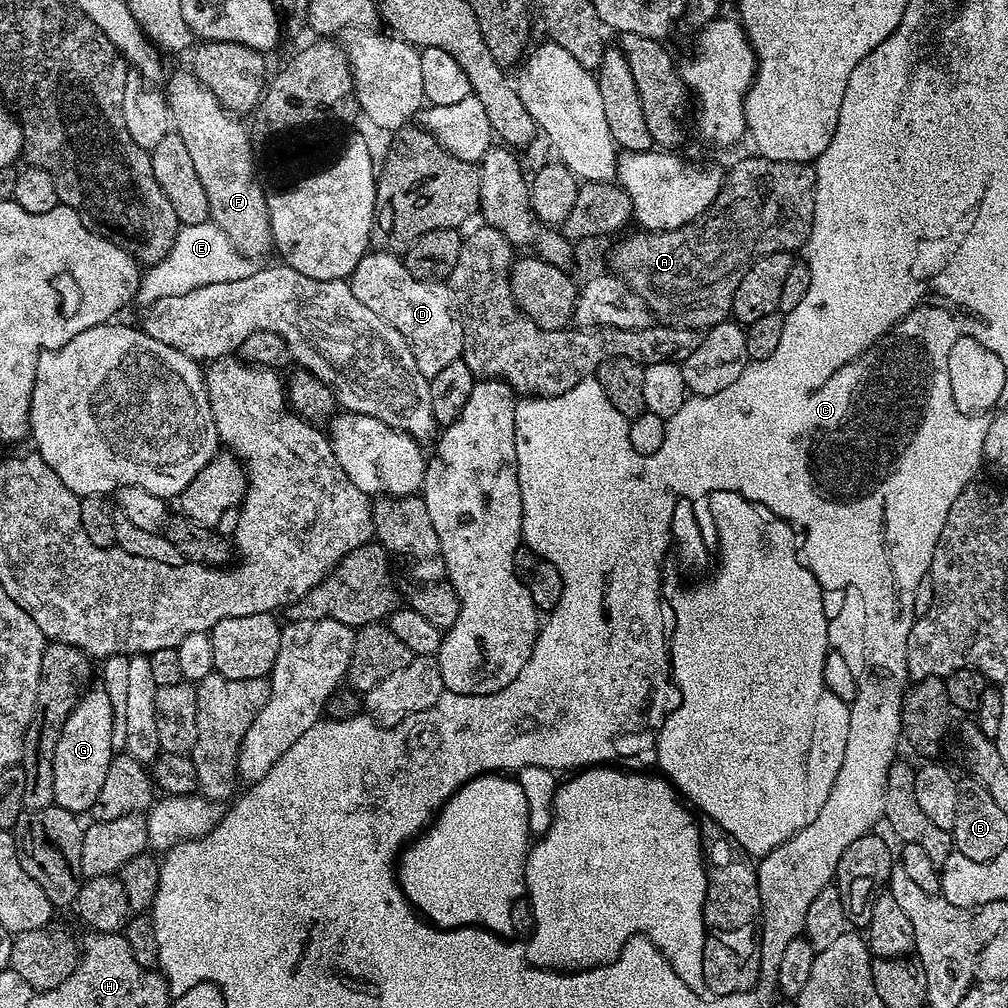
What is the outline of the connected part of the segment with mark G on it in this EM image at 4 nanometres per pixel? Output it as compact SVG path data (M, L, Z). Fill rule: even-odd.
M103 686L89 687L70 708L57 746L54 747L55 807L83 814L95 806L98 790L102 790L106 770L110 770L110 762L114 755L110 730L114 730L114 706L110 706L110 698Z

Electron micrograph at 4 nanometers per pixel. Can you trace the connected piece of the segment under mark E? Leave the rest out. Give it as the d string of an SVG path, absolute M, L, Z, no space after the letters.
M186 224L176 235L174 246L166 259L151 265L143 273L135 303L147 306L158 302L160 298L186 294L214 282L238 282L238 278L246 278L253 270L253 261L236 249L234 242L226 238L226 234L217 224Z

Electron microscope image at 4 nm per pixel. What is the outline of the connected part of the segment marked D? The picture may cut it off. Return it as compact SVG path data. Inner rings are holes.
M369 251L358 262L352 271L350 283L354 290L354 298L366 306L366 310L374 310L378 318L387 324L393 324L402 334L408 347L408 353L414 358L414 366L418 366L428 381L439 374L450 362L461 359L464 354L464 335L462 322L456 314L456 305L452 303L452 291L447 283L426 282L414 278L406 270L403 259L395 252Z

